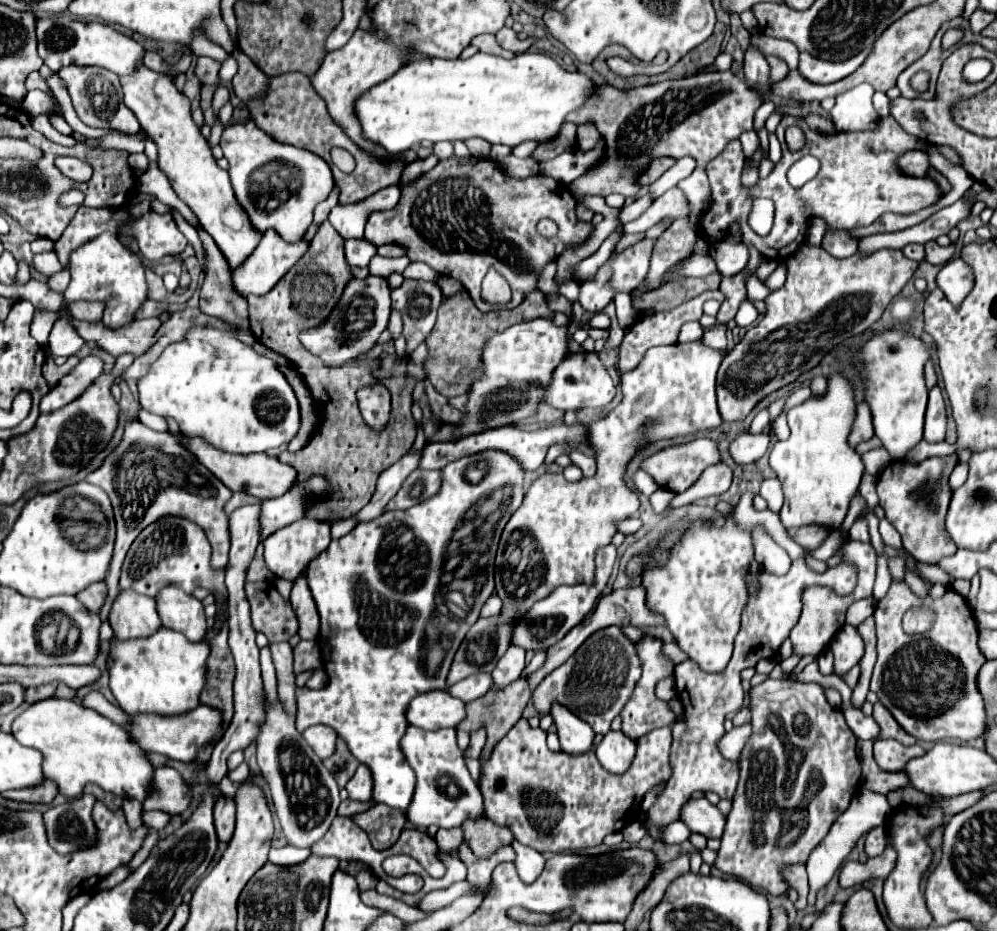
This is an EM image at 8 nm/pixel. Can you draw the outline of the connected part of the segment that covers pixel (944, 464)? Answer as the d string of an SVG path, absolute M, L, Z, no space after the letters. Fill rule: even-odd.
M957 454L951 456L933 456L919 464L907 460L893 460L877 478L877 496L879 504L885 510L885 518L897 528L903 538L903 548L923 564L937 564L945 556L957 552L957 544L951 540L945 530L945 514L951 500L949 474L957 466ZM943 492L943 506L941 506Z

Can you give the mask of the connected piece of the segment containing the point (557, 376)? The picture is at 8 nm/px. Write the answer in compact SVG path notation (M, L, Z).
M583 352L583 354L569 354L553 372L553 384L549 386L549 392L545 396L545 402L561 408L561 410L577 410L577 408L603 408L615 398L615 384L611 376L607 374L605 366L601 364L599 356L595 352Z

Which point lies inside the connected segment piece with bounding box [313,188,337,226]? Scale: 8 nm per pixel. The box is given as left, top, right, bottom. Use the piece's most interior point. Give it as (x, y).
(322, 211)

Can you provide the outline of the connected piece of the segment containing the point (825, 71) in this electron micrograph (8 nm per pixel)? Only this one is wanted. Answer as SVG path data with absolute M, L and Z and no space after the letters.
M873 46L865 48L863 52L859 52L857 56L849 58L849 60L841 60L841 62L821 60L821 58L811 56L809 52L803 52L799 58L799 72L815 84L831 84L831 82L837 82L837 80L849 76L851 72L855 72L865 62L871 48Z

